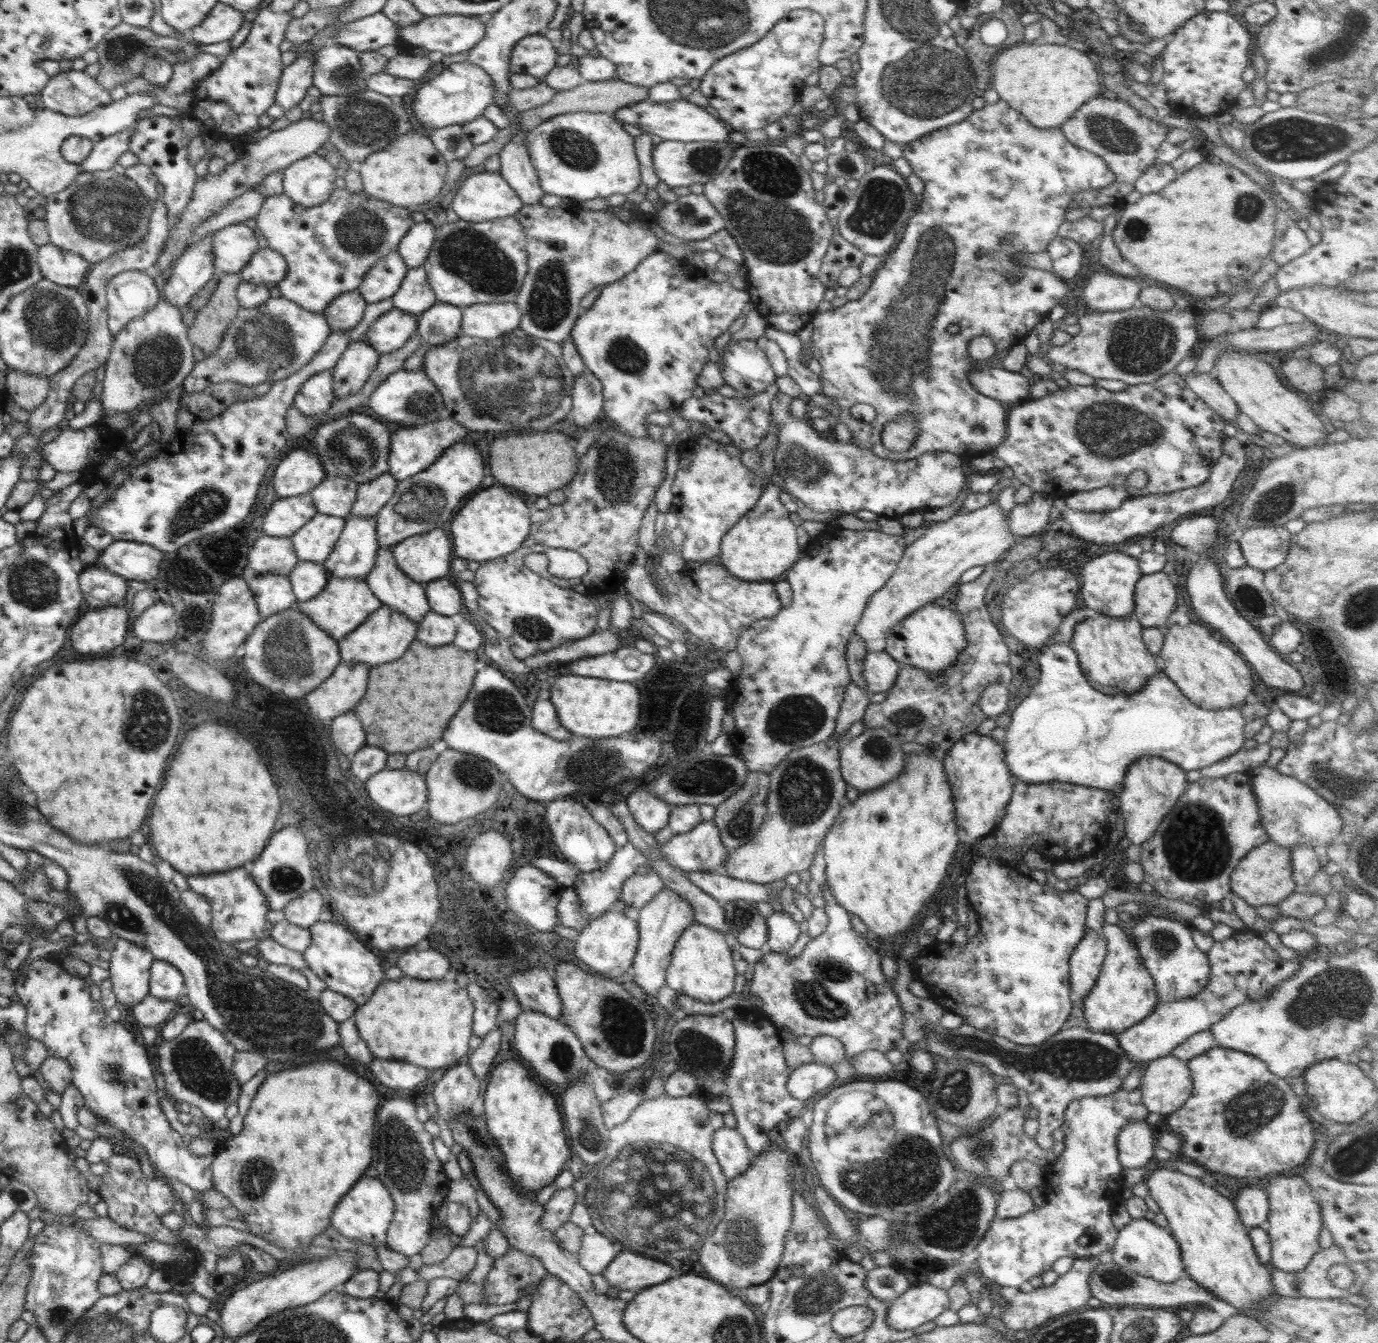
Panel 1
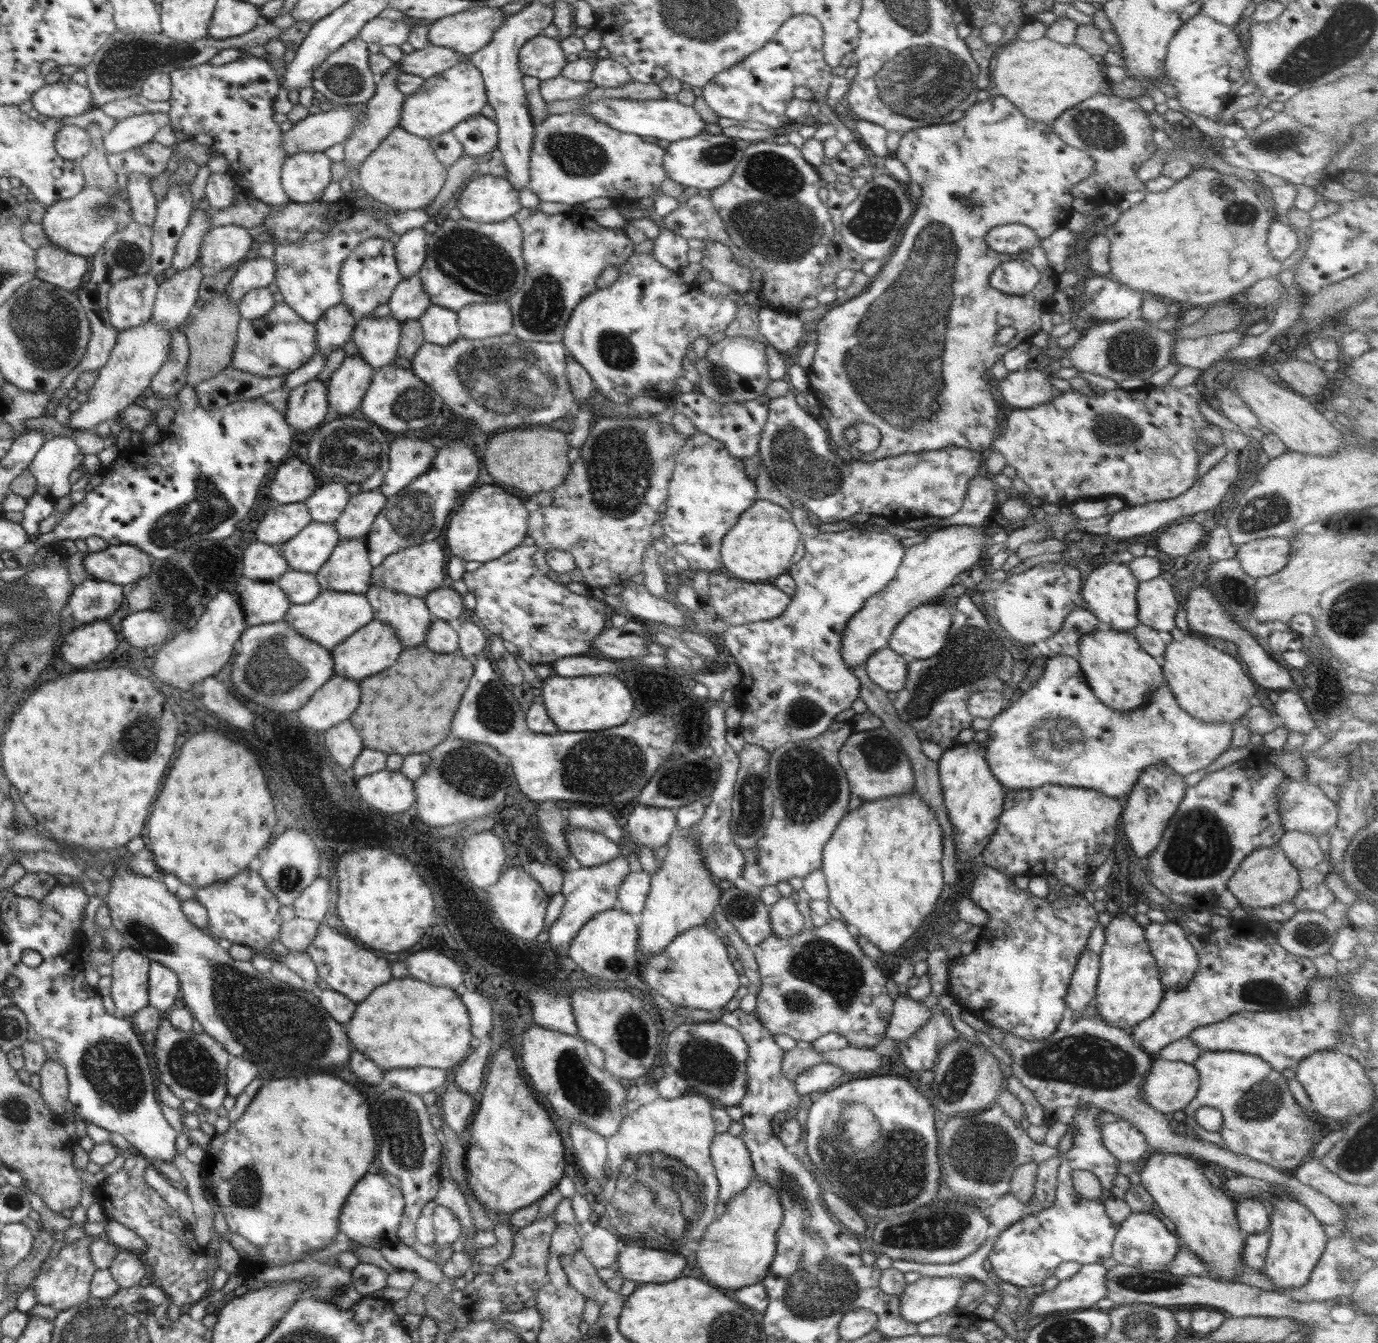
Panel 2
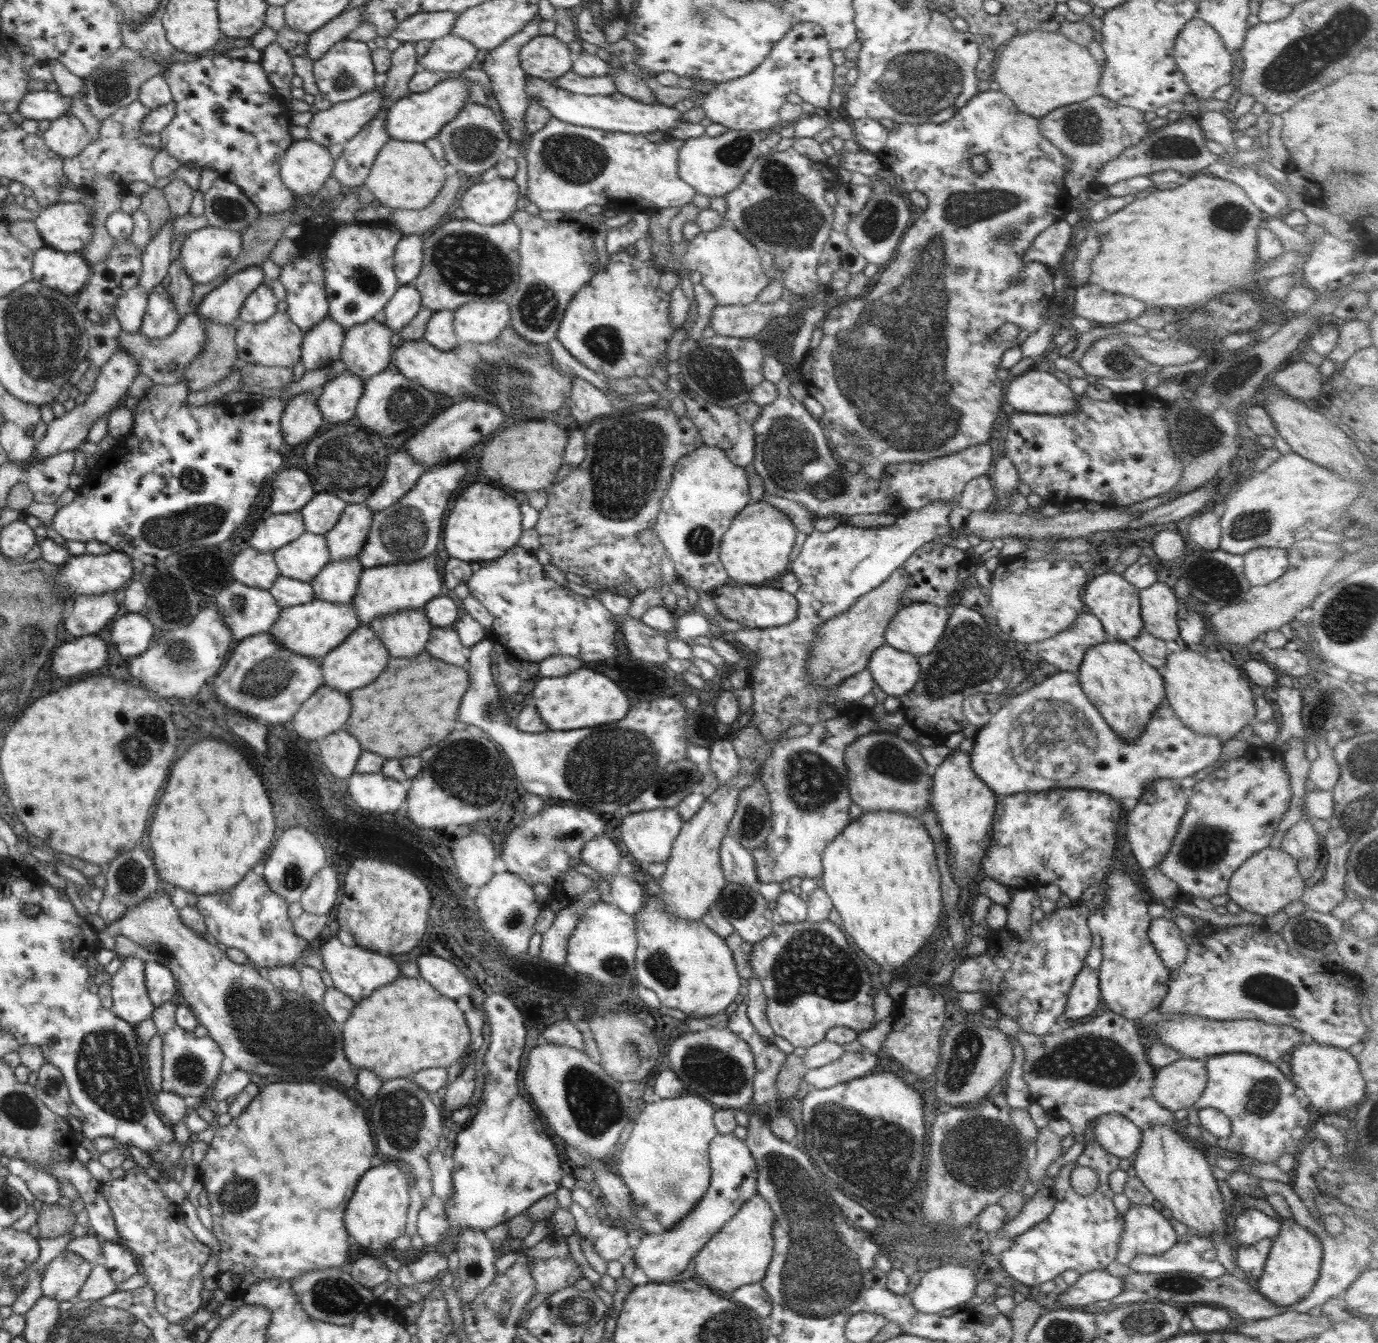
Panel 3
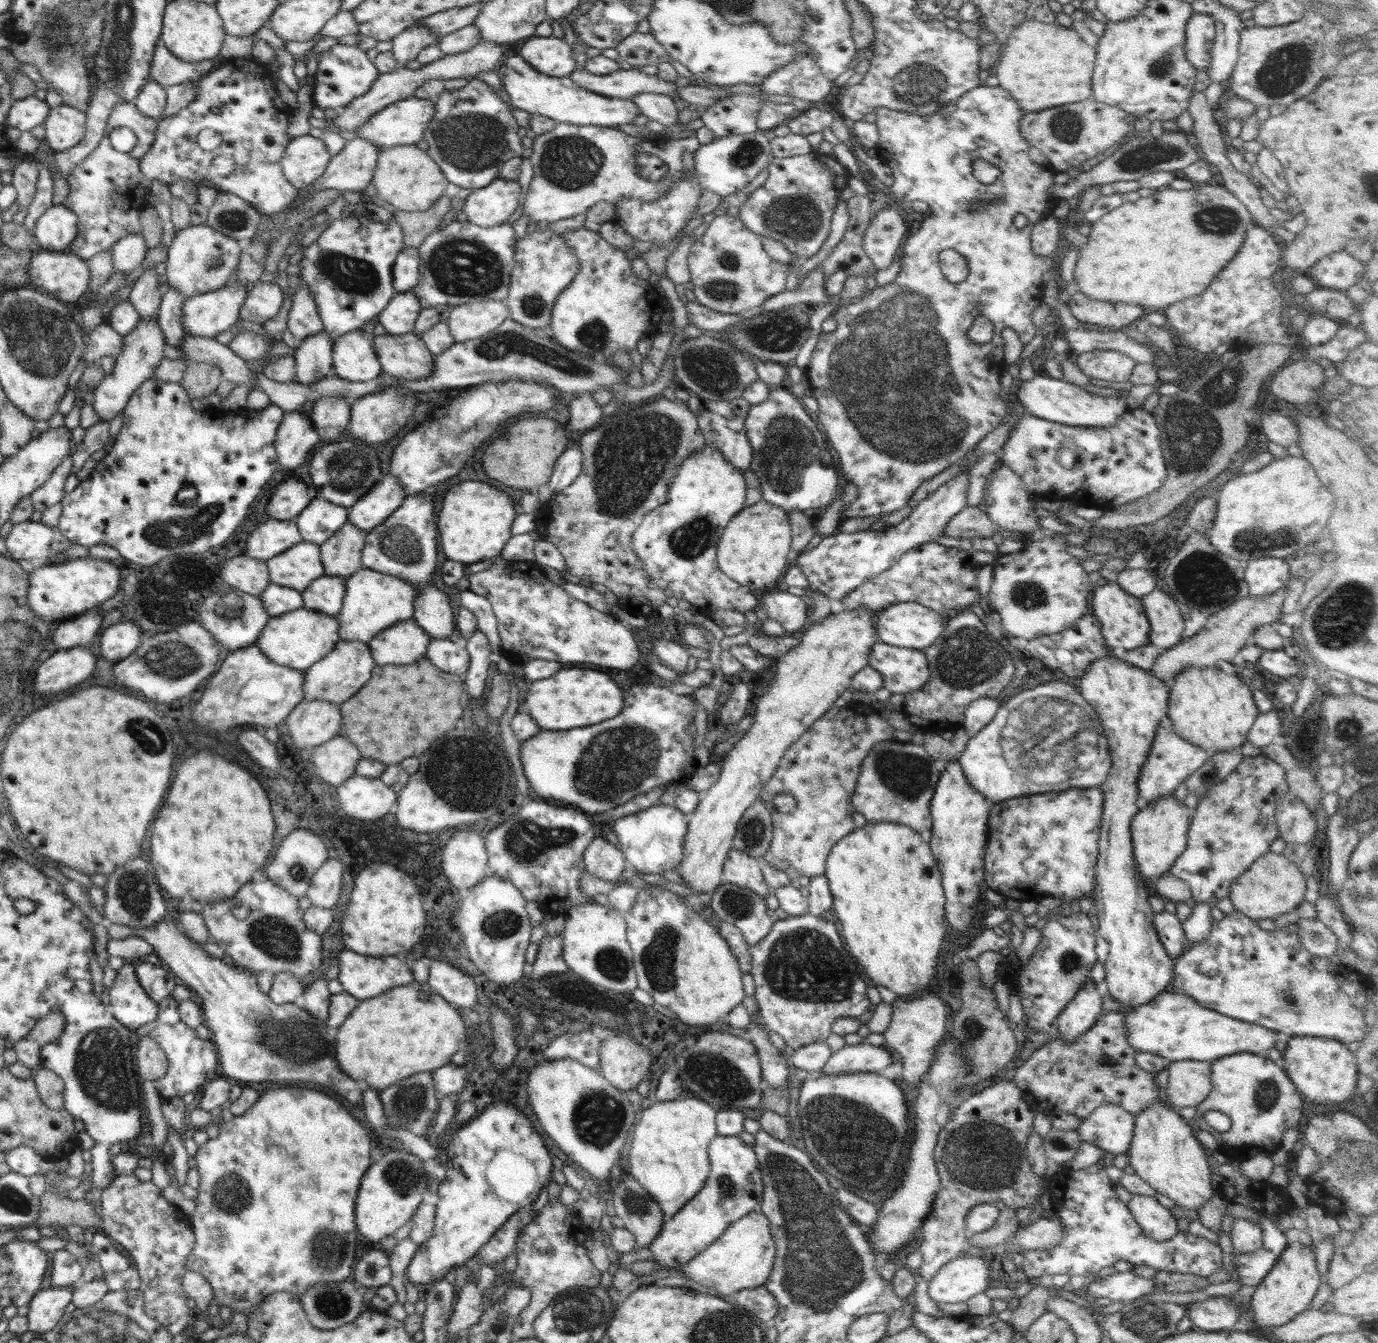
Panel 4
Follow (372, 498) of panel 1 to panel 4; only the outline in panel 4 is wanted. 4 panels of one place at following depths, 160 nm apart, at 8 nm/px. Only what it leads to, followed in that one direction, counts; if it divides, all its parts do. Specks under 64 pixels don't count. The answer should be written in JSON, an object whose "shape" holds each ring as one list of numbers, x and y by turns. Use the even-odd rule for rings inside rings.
{"shape":[[346,521,328,540,319,546,326,575,347,579,363,567,361,563,365,534]]}

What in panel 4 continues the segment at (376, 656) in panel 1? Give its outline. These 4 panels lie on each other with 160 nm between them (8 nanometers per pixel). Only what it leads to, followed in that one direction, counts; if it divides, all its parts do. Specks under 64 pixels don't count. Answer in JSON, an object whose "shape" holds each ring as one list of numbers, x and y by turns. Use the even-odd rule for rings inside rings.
{"shape":[[340,639,324,658,303,671,305,674,303,700,320,699,341,705,348,698,352,698,360,690,360,686,364,686,370,680,370,674,376,665,367,642]]}

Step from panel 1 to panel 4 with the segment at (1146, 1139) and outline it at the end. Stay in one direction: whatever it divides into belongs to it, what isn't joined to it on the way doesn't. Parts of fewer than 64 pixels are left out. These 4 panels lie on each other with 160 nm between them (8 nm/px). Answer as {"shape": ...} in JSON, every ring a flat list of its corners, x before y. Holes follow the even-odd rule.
{"shape":[[1103,1104,1083,1119,1077,1128,1080,1138,1106,1153,1125,1154,1135,1129,1135,1115,1117,1104]]}

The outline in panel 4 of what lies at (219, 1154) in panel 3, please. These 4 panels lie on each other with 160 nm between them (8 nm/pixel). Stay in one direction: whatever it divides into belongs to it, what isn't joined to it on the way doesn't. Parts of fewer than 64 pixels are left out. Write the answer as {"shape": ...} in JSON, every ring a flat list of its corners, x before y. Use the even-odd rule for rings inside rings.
{"shape":[[278,1086,258,1097,258,1102,246,1110,244,1114,234,1115,232,1120,217,1120,219,1134,216,1138,208,1139,199,1147,193,1156,196,1170,200,1174,198,1197,194,1200,196,1208,189,1215,190,1224,195,1236,193,1251,188,1256,187,1272,202,1274,213,1288,214,1300,219,1306,228,1306,233,1312,241,1312,249,1317,257,1304,273,1292,291,1292,299,1296,309,1286,319,1282,338,1282,353,1276,353,1259,356,1256,356,1240,358,1240,357,1226,354,1222,354,1200,360,1188,360,1178,370,1166,370,1136,352,1118,334,1098,318,1092,318,1090,300,1090,300,1088,286,1088]]}

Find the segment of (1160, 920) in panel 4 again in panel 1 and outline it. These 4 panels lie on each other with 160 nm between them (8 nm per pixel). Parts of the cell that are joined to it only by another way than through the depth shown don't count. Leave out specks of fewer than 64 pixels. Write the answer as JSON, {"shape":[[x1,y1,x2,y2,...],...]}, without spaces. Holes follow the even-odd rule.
{"shape":[[1146,915,1136,917,1138,923,1129,932,1136,944,1144,965,1152,975,1159,1002,1176,1002,1200,994,1211,977,1206,953,1201,952,1192,940,1189,926,1172,917,1156,918]]}

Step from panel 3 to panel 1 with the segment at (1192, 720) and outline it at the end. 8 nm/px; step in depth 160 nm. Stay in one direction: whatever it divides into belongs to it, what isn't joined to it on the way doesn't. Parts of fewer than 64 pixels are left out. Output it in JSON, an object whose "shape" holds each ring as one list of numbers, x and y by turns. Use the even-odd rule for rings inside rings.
{"shape":[[1190,621,1185,626,1169,622,1168,632,1164,634,1161,651,1156,655,1161,669,1182,694,1198,708,1220,710,1241,708,1246,703,1246,696,1255,688,1252,672,1247,662,1238,651,1214,638,1212,631,1205,625]]}

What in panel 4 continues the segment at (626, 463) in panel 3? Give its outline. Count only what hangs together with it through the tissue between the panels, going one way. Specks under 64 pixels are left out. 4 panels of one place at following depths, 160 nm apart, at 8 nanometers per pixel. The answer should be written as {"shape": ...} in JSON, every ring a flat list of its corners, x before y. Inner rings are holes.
{"shape":[[664,397,624,404,609,416,604,415,596,427,578,439,583,456,582,472,570,486,558,491,550,502,539,507,535,515,535,530,539,531,540,539,554,544,561,552,566,572,590,581,602,590,610,590,616,596,619,608,648,618,657,614,658,607,666,602,667,596,648,578,644,567,640,565,632,549,632,534,644,515,657,509,666,500,668,484,678,466,705,445,700,426,686,402,678,399,672,402]]}

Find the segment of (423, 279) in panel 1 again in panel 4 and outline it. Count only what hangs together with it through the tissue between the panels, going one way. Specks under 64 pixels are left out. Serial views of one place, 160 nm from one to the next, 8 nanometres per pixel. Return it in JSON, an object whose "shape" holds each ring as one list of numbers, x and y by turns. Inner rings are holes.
{"shape":[[411,291,395,292,390,302,379,314,379,323,386,328,388,334,412,333,418,313,422,309,419,298]]}

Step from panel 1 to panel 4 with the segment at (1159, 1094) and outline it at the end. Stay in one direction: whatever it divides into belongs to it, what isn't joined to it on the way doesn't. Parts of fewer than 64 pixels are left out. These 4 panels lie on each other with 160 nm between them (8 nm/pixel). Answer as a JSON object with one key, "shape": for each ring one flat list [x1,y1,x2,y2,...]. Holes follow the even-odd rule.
{"shape":[[1172,1061,1167,1065,1169,1072,1168,1083,1163,1088,1164,1100,1174,1108,1184,1106,1197,1107,1212,1088,1210,1061]]}

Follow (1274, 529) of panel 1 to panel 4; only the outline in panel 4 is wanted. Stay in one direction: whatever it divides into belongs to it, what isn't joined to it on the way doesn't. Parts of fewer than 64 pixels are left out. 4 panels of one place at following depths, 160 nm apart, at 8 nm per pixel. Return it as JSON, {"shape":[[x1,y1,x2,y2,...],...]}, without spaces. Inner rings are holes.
{"shape":[[1257,558,1249,560,1245,570,1248,595,1267,595,1280,590,1291,578,1289,565,1281,558]]}

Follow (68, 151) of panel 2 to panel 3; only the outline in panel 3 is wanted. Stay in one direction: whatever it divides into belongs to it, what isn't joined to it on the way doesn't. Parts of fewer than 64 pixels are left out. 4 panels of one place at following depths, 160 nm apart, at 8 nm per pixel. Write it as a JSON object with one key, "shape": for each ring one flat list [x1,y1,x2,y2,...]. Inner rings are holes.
{"shape":[[70,112,52,120,41,136,48,148,61,158,78,156,91,142,86,127]]}

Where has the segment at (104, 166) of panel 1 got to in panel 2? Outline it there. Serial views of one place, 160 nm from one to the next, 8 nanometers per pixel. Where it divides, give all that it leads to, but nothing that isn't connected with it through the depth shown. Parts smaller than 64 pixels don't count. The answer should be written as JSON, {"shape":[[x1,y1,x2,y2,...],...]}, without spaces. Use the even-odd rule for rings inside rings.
{"shape":[[150,112,132,115,118,121,103,136,106,154,118,154,150,142,154,134,170,122,169,113]]}

